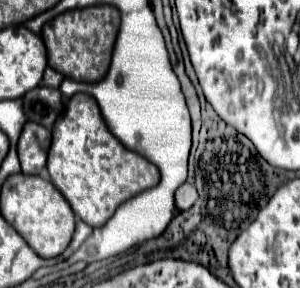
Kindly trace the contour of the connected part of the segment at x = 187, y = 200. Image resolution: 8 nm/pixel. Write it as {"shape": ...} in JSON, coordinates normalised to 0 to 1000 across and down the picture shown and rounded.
{"shape":[[[633,632],[607,639],[593,653],[593,667],[587,667],[587,715],[593,715],[593,729],[627,729],[653,701],[653,688],[660,688],[660,667],[647,660],[647,639],[633,639]]]}

